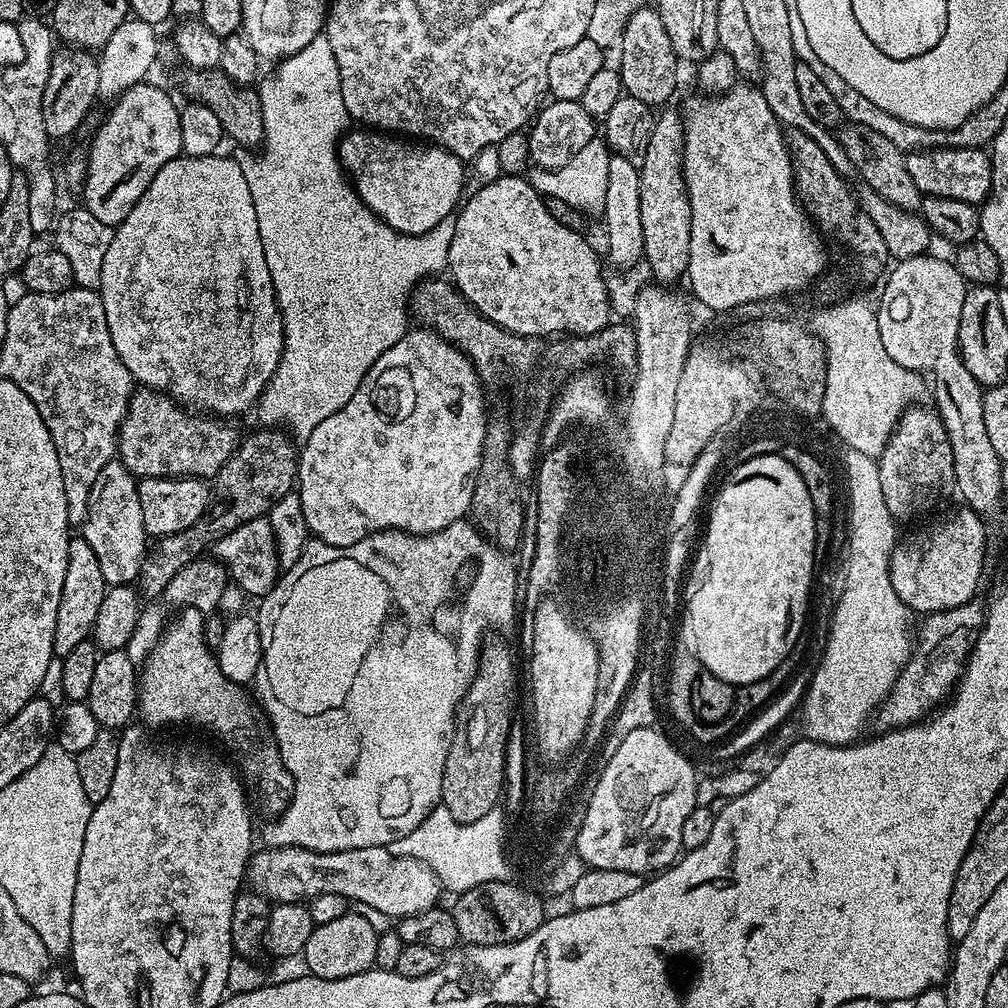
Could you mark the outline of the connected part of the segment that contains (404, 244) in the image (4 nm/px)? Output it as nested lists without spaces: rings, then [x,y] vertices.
[[[323,34],[316,36],[314,42],[310,42],[310,46],[302,46],[302,50],[298,50],[298,54],[286,57],[273,68],[276,69],[268,77],[265,75],[258,84],[260,101],[262,102],[264,143],[255,154],[245,155],[248,157],[243,157],[240,160],[242,170],[246,174],[246,186],[250,186],[254,214],[258,214],[258,234],[262,238],[262,250],[268,253],[267,261],[271,264],[270,278],[274,282],[274,294],[284,323],[282,358],[278,362],[278,370],[274,370],[272,381],[264,387],[264,393],[259,398],[258,413],[260,412],[261,421],[259,423],[261,425],[275,426],[281,430],[287,429],[297,441],[303,442],[308,439],[310,434],[314,434],[314,426],[318,426],[318,422],[330,418],[330,414],[338,414],[338,410],[342,410],[342,406],[346,406],[346,402],[350,402],[350,398],[354,398],[354,390],[358,390],[358,386],[366,378],[370,366],[374,366],[374,362],[378,362],[378,358],[382,354],[386,354],[386,350],[390,350],[390,346],[394,346],[394,342],[398,342],[398,338],[402,338],[409,332],[410,323],[408,324],[408,320],[410,321],[412,289],[421,284],[423,280],[435,277],[447,269],[450,242],[454,242],[456,222],[455,219],[449,218],[441,222],[434,230],[423,232],[420,236],[408,236],[404,232],[394,230],[388,224],[383,224],[364,205],[340,162],[338,145],[349,127],[347,124],[350,124],[350,117],[342,102],[338,62],[334,62],[334,50],[330,50],[327,36]]]

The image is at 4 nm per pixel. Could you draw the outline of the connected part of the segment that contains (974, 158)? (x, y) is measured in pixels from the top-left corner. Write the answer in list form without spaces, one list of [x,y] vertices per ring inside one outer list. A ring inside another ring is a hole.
[[[934,148],[909,151],[904,165],[921,195],[956,198],[981,205],[992,185],[991,155],[982,148]]]

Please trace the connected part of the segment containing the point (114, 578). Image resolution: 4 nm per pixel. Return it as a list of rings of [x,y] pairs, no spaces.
[[[113,458],[102,466],[102,474],[90,490],[88,513],[82,525],[82,539],[98,554],[105,585],[135,585],[140,578],[140,564],[150,548],[150,537],[142,522],[142,502],[138,502],[137,477],[126,470],[124,460]]]

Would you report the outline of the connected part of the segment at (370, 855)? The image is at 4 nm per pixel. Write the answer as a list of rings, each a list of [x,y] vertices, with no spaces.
[[[387,847],[341,852],[315,852],[305,848],[268,848],[263,851],[257,851],[249,860],[246,880],[255,891],[276,904],[298,904],[312,901],[320,894],[340,894],[349,902],[356,903],[357,900],[384,916],[403,918],[441,903],[442,885],[434,870],[430,870],[426,862],[396,856]]]

